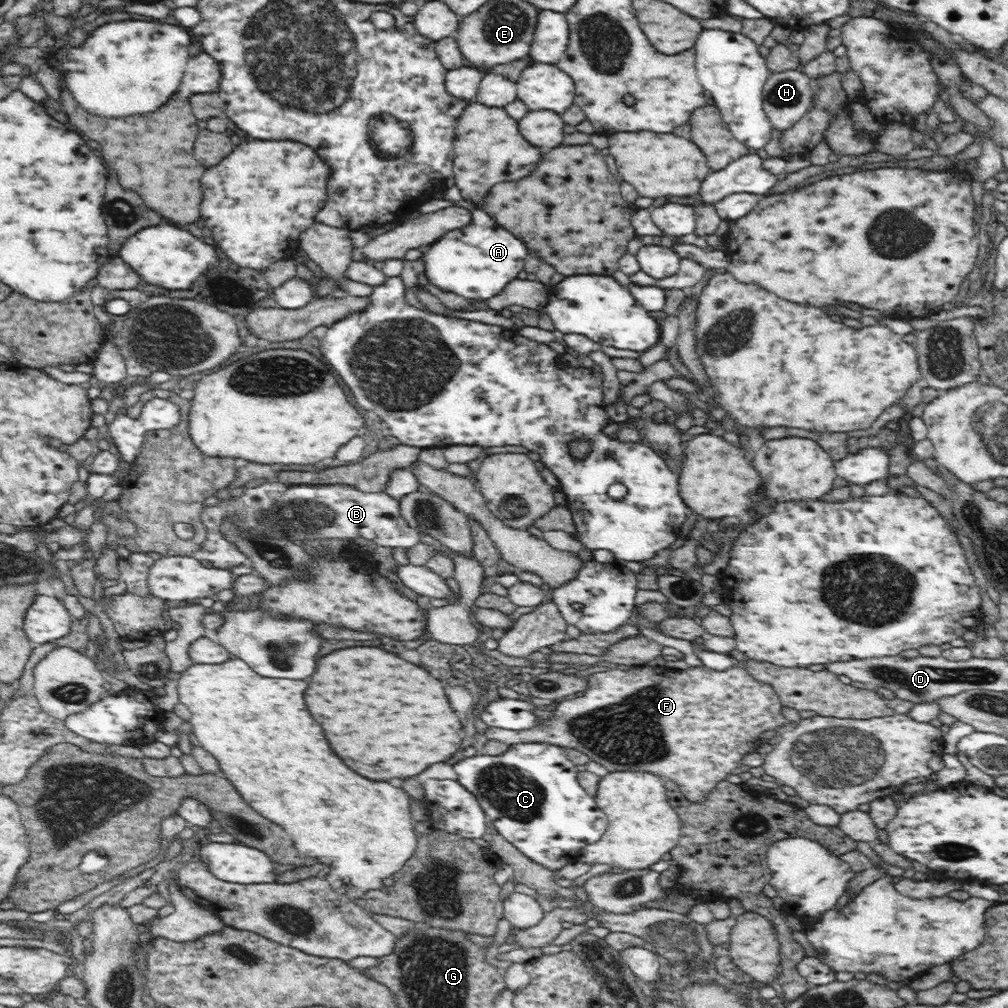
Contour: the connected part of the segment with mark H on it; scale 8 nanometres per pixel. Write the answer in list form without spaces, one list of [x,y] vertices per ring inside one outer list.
[[[798,68],[770,72],[762,92],[763,109],[773,129],[792,128],[811,105],[811,78]]]

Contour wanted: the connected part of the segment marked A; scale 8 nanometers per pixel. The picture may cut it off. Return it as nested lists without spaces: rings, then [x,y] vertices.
[[[473,208],[470,224],[444,234],[434,246],[424,249],[424,273],[434,286],[444,288],[444,292],[486,301],[500,294],[510,280],[518,279],[528,252],[524,239],[500,226],[482,209]]]

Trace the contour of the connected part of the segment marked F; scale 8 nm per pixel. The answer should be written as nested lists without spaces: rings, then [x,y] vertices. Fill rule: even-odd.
[[[743,662],[727,670],[712,670],[708,667],[689,667],[683,671],[648,665],[620,670],[610,667],[608,672],[596,672],[591,676],[604,676],[596,680],[602,686],[588,686],[588,694],[572,696],[572,700],[563,699],[551,710],[550,720],[542,719],[538,730],[510,730],[488,727],[485,735],[490,740],[500,741],[508,746],[528,742],[548,742],[562,748],[574,748],[590,757],[590,760],[602,764],[608,773],[616,770],[650,771],[664,780],[677,784],[681,794],[690,802],[702,804],[702,798],[732,770],[742,766],[742,756],[754,752],[754,740],[766,730],[770,722],[758,722],[758,710],[772,708],[772,730],[779,730],[788,724],[782,715],[783,704],[774,687],[756,680],[744,667]]]

